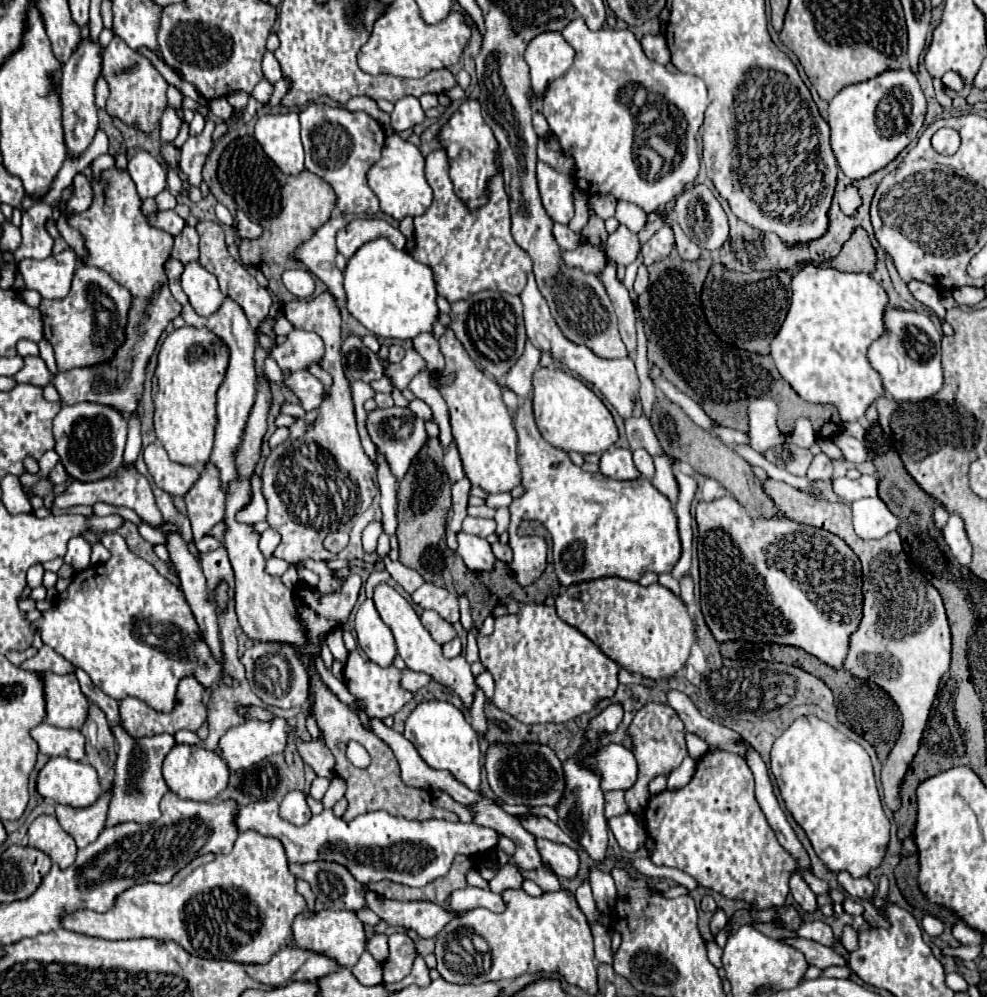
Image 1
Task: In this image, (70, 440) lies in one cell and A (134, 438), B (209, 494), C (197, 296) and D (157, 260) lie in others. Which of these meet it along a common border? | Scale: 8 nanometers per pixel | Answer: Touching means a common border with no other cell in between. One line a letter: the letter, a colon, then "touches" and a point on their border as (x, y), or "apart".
A: touches (125, 442)
B: apart
C: apart
D: touches (100, 404)

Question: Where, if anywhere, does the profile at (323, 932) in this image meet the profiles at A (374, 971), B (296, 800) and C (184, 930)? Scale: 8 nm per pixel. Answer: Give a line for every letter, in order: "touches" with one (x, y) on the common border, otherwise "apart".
A: touches (358, 959)
B: apart
C: touches (292, 922)

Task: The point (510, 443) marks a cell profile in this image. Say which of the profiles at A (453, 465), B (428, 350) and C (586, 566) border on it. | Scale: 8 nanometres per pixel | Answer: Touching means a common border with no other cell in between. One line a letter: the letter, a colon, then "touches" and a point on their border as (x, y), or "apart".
A: touches (459, 456)
B: touches (442, 354)
C: touches (517, 448)

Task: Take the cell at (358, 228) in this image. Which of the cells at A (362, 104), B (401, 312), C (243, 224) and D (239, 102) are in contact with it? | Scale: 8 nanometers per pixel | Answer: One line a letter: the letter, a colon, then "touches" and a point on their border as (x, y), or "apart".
A: apart
B: touches (377, 238)
C: apart
D: apart

